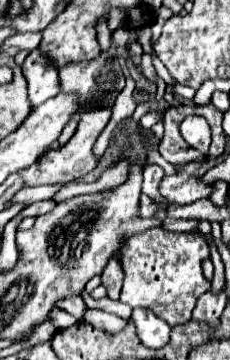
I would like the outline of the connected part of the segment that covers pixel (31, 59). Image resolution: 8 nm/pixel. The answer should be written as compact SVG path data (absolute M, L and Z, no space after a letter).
M39 50L29 52L29 56L25 58L23 76L27 80L31 108L37 108L41 102L59 94L57 70L53 70L53 66L47 66L47 62L45 62L45 58L41 58Z

